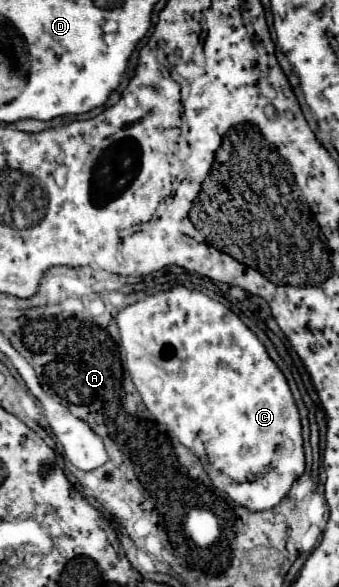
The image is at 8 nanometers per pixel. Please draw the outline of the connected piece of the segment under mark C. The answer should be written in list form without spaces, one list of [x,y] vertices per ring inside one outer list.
[[[175,286],[165,292],[151,294],[151,296],[145,296],[143,300],[137,300],[135,304],[119,310],[115,316],[115,322],[117,322],[119,334],[121,334],[121,344],[127,352],[127,370],[131,374],[131,380],[133,380],[143,404],[155,416],[155,420],[159,420],[159,424],[169,426],[169,430],[177,436],[177,440],[183,446],[187,446],[195,456],[199,456],[199,460],[205,466],[205,472],[211,476],[211,482],[215,484],[215,488],[229,494],[233,502],[237,502],[239,506],[243,506],[251,512],[263,512],[263,510],[275,508],[287,496],[293,482],[305,472],[305,452],[303,452],[303,436],[301,436],[303,428],[301,428],[301,416],[299,416],[295,398],[291,394],[291,388],[287,384],[287,378],[283,376],[279,366],[269,358],[263,342],[255,336],[255,332],[251,332],[243,324],[243,320],[237,314],[233,314],[227,306],[223,306],[221,302],[211,300],[203,292],[187,288],[187,286]]]

